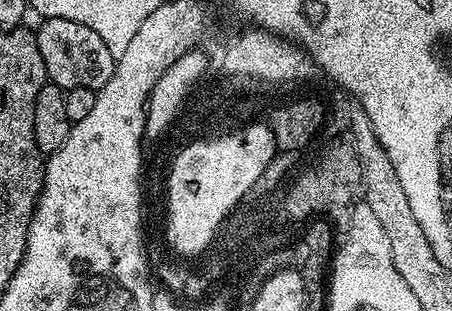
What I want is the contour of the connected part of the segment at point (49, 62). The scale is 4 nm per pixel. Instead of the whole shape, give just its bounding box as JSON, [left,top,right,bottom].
[35,18,117,89]

